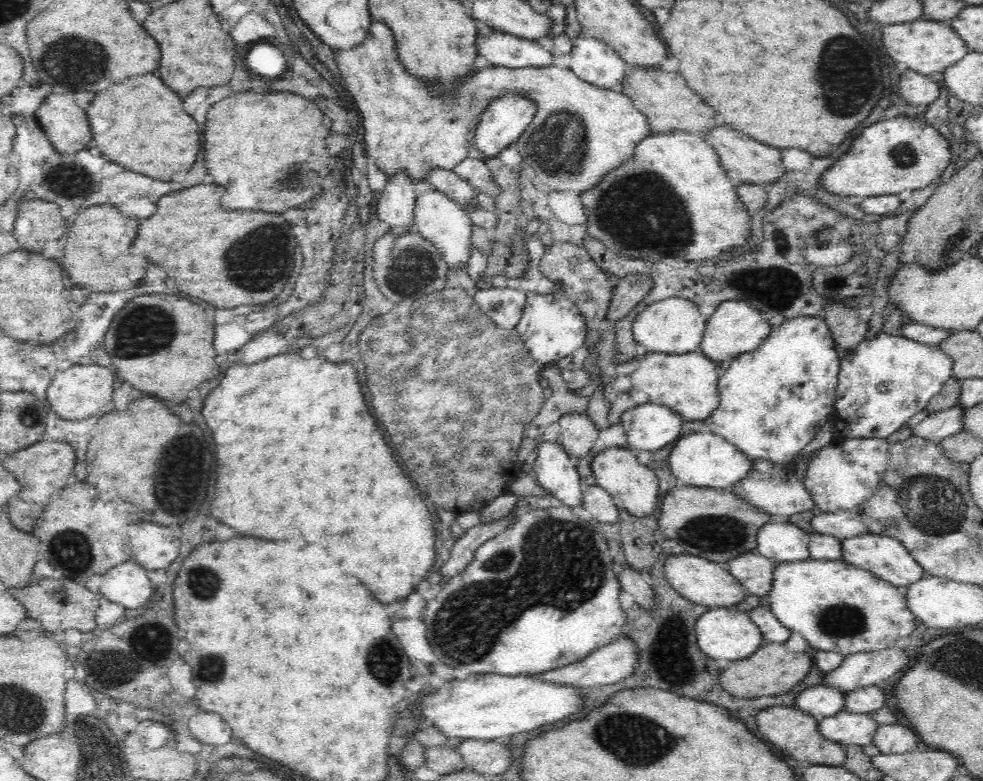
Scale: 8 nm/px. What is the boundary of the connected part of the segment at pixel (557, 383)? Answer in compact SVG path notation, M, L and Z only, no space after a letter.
M543 366L541 375L548 380L549 386L552 388L552 396L545 400L539 414L524 429L517 469L524 465L529 453L536 452L537 446L541 442L540 436L544 434L544 430L550 424L559 423L562 416L566 416L566 414L580 414L589 418L590 397L572 394L573 390L568 387L560 367Z

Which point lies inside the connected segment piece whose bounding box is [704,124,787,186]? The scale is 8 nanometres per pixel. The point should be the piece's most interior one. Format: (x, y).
(746, 160)

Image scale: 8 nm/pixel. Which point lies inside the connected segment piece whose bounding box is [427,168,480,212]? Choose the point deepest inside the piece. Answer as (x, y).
(448, 182)

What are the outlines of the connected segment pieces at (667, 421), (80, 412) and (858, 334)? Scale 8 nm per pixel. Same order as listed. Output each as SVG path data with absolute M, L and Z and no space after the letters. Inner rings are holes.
M648 403L628 409L621 417L627 434L627 448L656 451L680 438L684 420L680 412Z
M100 364L74 365L59 370L53 376L45 401L51 405L49 411L60 419L83 420L102 414L100 410L112 400L112 394L114 394L114 374L108 370L108 366Z
M831 304L824 309L821 316L827 320L838 347L852 351L863 342L869 320L860 318L858 310L842 304Z

